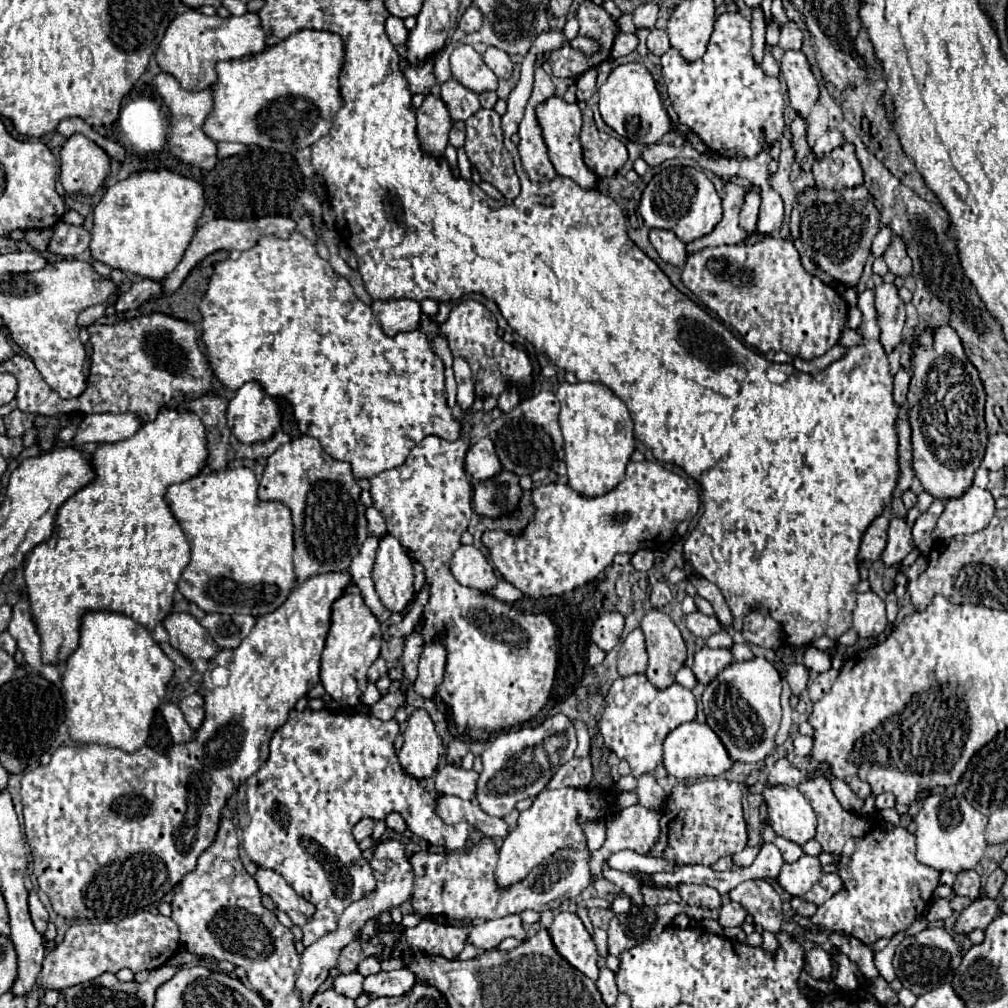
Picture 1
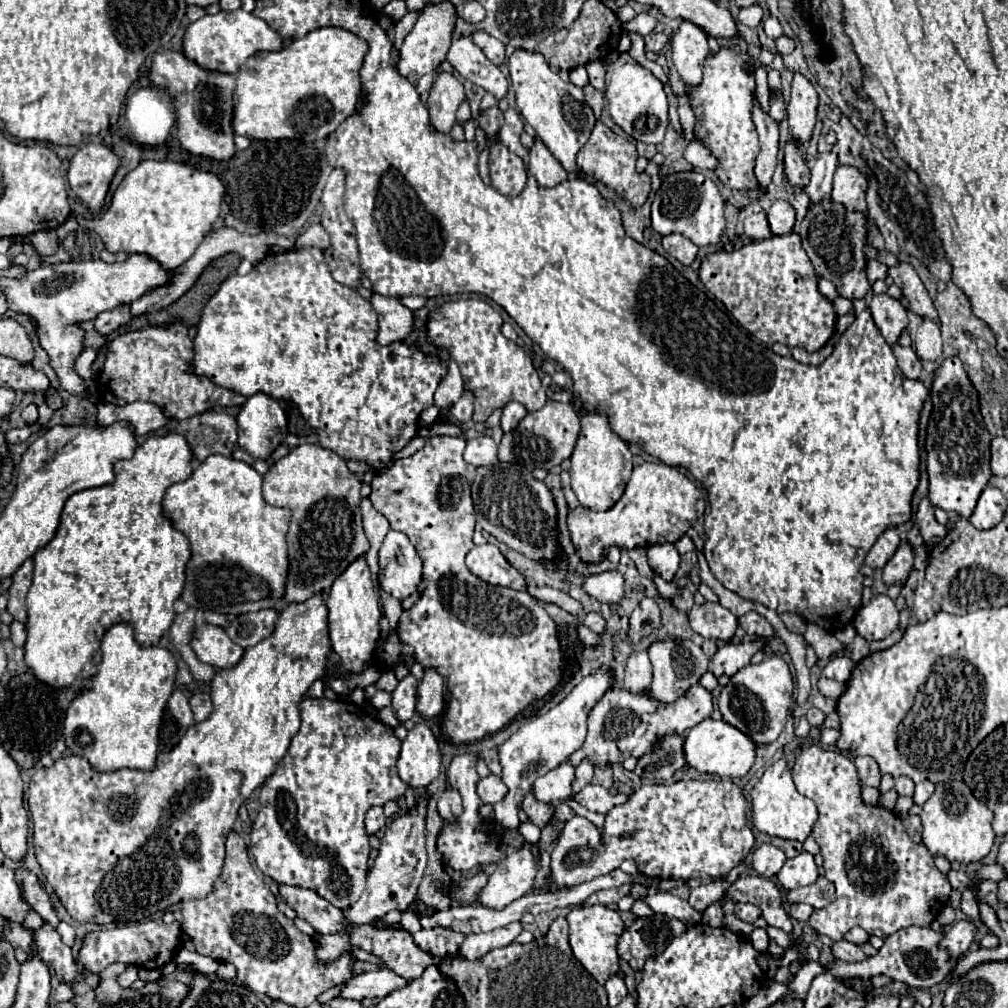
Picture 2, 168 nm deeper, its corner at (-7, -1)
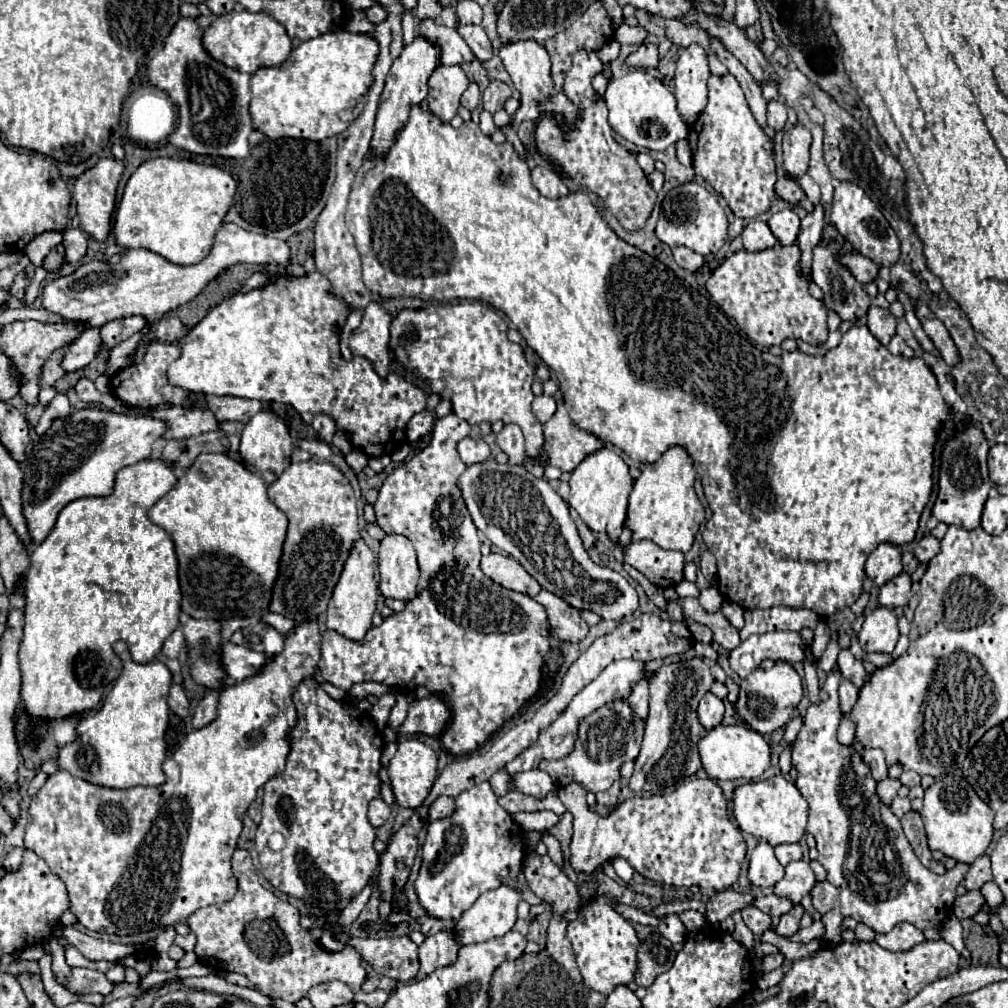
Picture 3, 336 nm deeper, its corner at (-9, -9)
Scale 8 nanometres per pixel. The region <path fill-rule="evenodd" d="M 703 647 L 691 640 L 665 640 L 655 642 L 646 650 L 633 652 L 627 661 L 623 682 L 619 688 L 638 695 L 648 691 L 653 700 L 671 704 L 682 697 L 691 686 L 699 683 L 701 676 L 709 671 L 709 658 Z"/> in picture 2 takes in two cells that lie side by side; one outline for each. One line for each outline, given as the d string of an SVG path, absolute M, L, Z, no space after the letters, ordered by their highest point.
M665 640L652 644L647 650L653 669L653 680L648 689L651 698L663 704L671 704L691 686L699 683L701 676L709 671L709 658L703 650L703 647L691 640Z
M648 651L633 652L627 661L623 682L619 688L630 691L633 695L638 695L648 691L653 680L652 663Z

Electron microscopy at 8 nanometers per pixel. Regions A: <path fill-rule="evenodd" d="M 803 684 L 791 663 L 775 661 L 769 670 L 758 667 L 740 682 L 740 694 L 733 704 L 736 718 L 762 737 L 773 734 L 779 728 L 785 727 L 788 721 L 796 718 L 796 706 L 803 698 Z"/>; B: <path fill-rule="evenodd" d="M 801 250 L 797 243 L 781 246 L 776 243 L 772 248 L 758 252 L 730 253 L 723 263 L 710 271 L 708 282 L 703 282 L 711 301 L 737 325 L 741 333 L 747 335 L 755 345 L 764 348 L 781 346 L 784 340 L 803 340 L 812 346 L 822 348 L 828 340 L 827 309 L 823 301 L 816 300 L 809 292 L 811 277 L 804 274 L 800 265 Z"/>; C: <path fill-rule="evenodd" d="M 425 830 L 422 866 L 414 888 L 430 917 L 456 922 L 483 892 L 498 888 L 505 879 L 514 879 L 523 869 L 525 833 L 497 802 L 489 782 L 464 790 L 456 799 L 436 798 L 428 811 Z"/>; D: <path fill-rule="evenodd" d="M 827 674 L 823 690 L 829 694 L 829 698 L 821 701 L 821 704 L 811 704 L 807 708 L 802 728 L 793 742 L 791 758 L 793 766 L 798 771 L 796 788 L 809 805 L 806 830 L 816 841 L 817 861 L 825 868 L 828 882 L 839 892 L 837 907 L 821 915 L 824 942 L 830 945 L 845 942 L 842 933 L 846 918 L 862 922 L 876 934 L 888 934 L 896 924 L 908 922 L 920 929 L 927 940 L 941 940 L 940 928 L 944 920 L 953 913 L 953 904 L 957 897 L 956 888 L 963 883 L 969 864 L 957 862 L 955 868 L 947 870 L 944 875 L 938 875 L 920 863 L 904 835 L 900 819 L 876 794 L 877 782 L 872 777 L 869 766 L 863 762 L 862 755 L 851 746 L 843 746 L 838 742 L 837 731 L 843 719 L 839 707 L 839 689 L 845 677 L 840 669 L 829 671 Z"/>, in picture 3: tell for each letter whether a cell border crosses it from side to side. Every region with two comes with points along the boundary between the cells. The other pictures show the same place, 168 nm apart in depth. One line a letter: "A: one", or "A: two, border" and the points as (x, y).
A: one
B: one
C: two, border (455, 799), (455, 809), (447, 817), (433, 819), (427, 823)
D: one

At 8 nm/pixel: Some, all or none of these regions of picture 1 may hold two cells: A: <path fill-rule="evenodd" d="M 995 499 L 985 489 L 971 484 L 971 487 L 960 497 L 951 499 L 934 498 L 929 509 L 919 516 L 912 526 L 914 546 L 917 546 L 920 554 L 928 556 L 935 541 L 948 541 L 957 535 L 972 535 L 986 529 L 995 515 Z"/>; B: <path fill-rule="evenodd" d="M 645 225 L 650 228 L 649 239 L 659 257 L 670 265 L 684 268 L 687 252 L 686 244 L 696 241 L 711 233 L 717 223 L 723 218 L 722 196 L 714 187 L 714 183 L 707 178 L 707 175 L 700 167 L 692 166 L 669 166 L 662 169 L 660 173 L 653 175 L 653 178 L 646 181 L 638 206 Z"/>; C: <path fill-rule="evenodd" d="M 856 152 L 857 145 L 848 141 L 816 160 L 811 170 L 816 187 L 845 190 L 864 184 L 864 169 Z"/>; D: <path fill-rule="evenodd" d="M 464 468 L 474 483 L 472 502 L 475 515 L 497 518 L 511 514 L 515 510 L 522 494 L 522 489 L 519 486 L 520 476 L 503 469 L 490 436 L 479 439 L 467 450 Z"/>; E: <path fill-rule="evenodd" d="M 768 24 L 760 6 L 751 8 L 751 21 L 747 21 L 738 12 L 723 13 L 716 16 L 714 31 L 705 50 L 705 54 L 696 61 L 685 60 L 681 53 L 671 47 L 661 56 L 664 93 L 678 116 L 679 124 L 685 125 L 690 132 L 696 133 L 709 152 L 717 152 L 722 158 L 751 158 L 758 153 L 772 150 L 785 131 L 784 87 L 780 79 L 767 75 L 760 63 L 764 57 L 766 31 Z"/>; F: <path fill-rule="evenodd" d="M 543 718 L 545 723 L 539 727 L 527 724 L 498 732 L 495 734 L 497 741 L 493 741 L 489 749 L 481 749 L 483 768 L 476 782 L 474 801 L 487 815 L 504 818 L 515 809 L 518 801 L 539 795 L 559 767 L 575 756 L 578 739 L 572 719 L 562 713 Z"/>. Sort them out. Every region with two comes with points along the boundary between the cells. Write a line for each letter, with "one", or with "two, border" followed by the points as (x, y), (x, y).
A: two, border (947, 499), (946, 505), (936, 520), (931, 534), (935, 540)
B: two, border (650, 228), (670, 230), (685, 244)
C: one
D: two, border (503, 470), (485, 480), (474, 483)
E: two, border (750, 22), (751, 50), (753, 58), (758, 63)
F: one

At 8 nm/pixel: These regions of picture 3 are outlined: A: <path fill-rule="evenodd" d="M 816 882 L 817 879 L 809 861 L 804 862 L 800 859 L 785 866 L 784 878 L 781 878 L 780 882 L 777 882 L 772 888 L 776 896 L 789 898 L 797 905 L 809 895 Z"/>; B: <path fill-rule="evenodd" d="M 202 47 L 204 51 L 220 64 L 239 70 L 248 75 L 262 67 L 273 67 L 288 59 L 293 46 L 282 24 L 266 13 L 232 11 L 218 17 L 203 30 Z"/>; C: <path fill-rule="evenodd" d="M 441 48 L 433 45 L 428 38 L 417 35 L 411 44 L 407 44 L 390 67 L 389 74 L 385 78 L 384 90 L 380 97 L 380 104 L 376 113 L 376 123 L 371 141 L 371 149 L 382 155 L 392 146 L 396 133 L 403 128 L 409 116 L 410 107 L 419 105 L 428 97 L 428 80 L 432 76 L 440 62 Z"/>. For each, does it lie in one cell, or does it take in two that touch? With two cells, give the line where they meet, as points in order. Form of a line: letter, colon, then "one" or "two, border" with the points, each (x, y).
A: one
B: one
C: one

